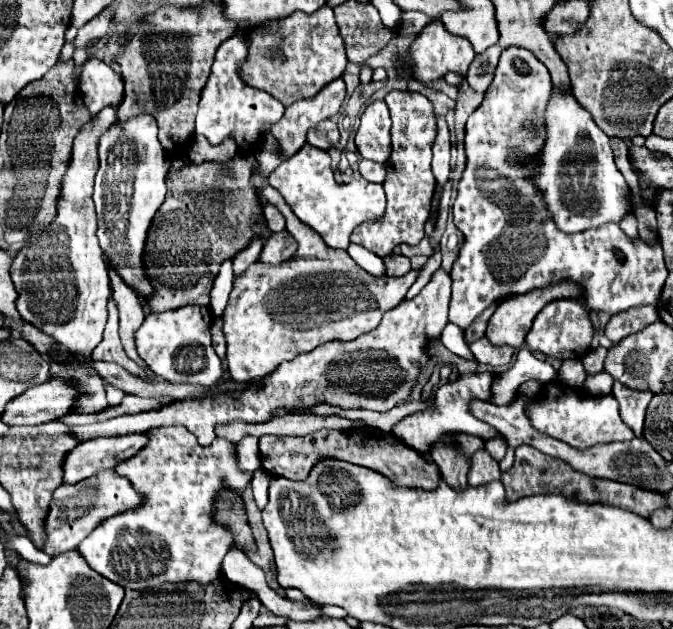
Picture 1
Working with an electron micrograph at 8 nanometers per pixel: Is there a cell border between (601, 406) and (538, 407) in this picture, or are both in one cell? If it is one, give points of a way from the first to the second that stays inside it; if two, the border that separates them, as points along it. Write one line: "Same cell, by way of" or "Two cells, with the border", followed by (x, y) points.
Same cell, by way of (572, 419), (553, 421)

